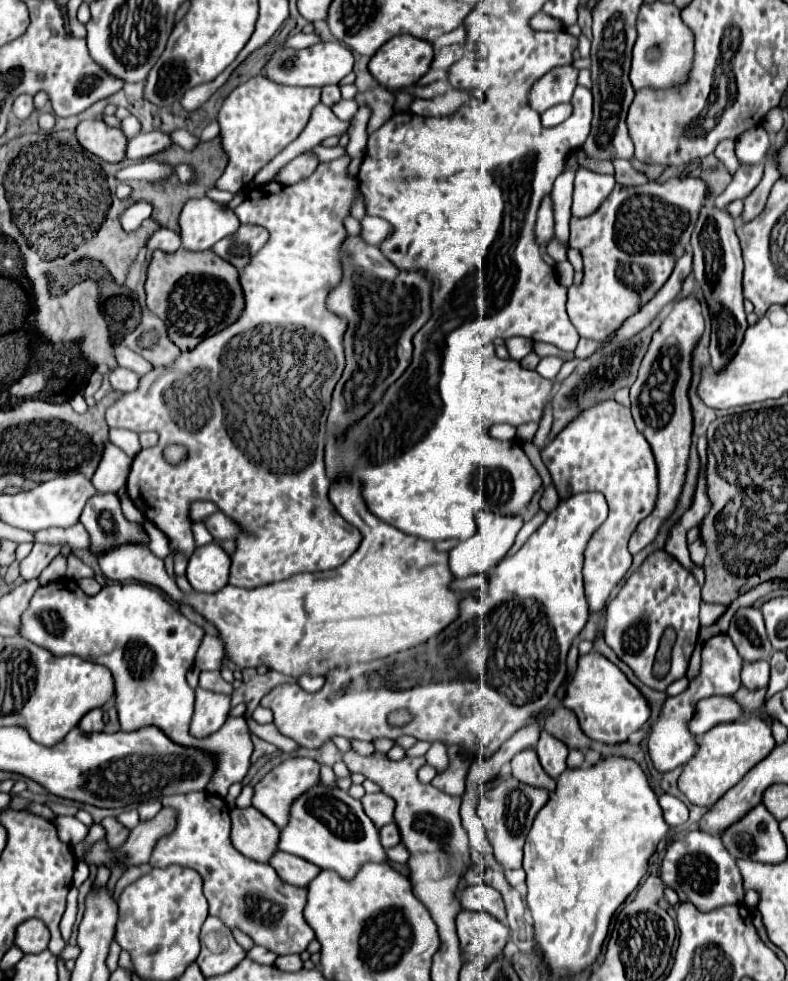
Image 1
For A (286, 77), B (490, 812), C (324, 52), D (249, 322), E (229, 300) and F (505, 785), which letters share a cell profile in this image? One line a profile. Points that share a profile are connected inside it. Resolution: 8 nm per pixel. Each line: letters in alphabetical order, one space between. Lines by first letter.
A C
B F
D
E

